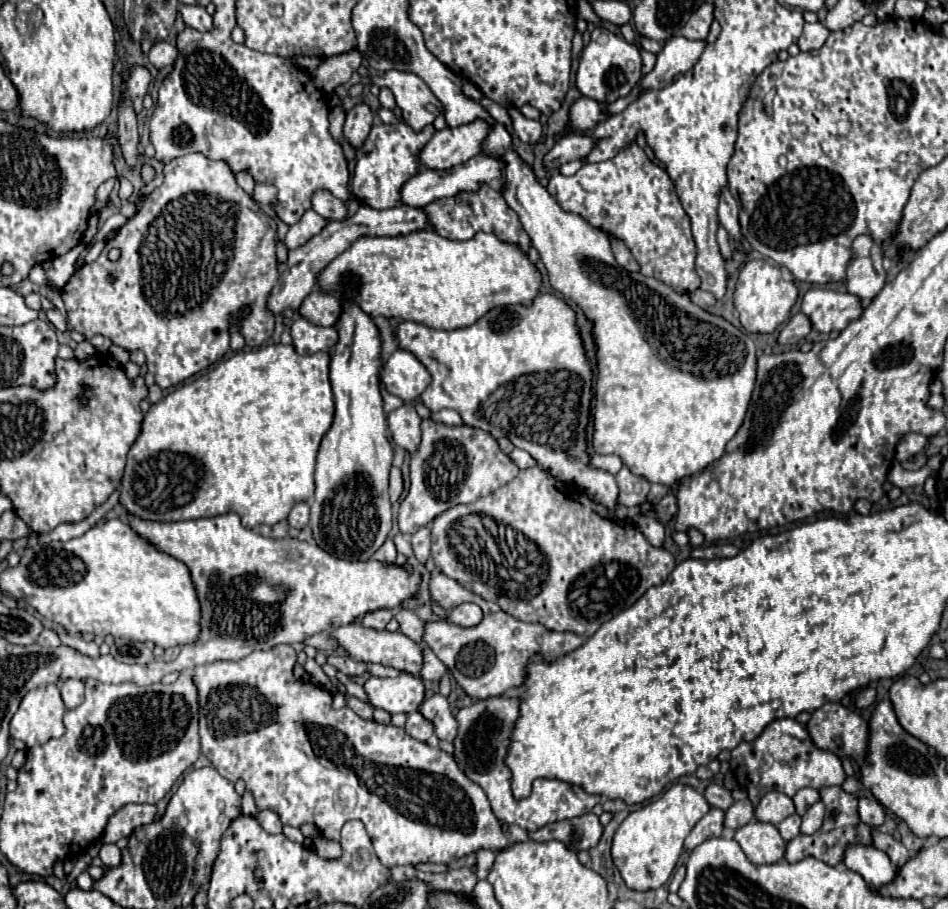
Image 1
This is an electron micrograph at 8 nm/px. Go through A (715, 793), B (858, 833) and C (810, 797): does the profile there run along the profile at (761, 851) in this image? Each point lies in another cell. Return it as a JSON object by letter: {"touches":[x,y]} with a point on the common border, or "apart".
{"A":"apart","B":{"touches":[784,850]},"C":"apart"}

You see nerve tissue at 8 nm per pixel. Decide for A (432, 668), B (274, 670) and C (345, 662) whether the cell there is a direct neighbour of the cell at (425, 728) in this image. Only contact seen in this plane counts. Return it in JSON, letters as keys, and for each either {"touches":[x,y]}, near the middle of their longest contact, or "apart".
{"A":"apart","B":{"touches":[411,736]},"C":"apart"}

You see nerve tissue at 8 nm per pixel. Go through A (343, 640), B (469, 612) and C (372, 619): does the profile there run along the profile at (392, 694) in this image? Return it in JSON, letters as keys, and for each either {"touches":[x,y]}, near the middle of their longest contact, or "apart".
{"A":{"touches":[409,673]},"B":"apart","C":"apart"}

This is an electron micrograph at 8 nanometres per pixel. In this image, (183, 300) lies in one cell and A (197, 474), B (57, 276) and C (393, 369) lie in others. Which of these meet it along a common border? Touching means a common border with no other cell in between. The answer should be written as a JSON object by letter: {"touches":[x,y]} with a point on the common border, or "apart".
{"A":{"touches":[257,347]},"B":{"touches":[67,281]},"C":"apart"}

